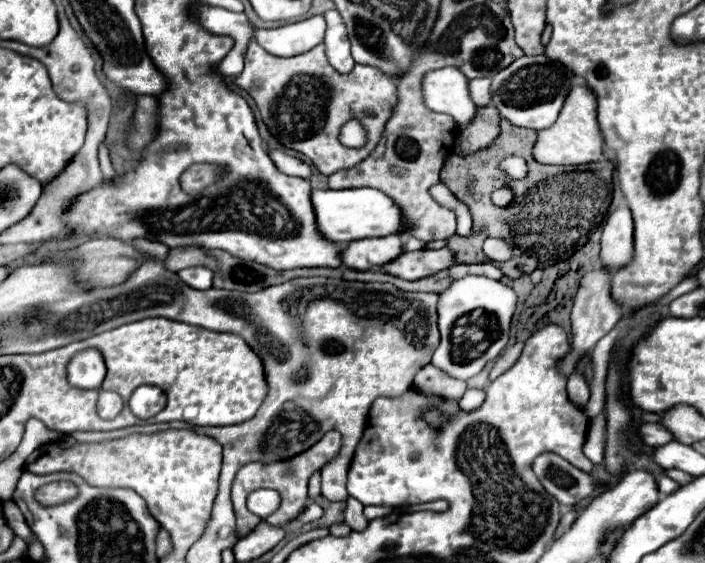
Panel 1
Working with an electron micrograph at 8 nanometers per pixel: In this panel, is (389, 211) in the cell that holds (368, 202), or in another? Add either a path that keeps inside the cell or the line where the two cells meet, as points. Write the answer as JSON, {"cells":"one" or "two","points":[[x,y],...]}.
{"cells":"one","points":[[377,209]]}

